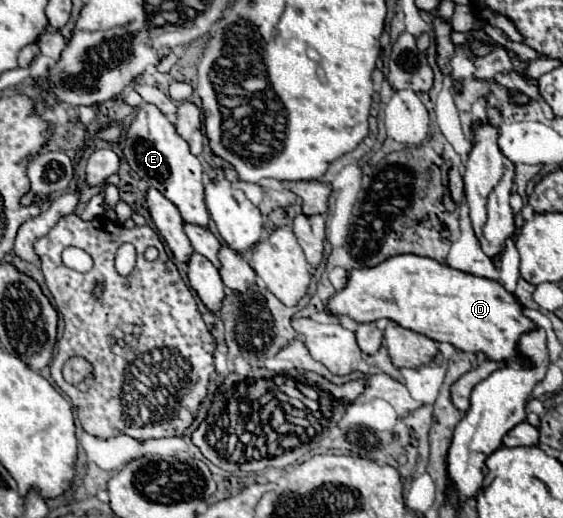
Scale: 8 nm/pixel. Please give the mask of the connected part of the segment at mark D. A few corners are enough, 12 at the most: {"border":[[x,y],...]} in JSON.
{"border":[[416,254],[352,270],[332,316],[490,360],[536,328],[502,284]]}

